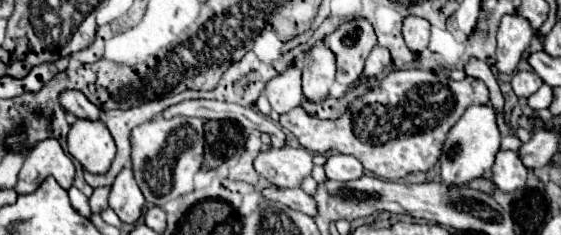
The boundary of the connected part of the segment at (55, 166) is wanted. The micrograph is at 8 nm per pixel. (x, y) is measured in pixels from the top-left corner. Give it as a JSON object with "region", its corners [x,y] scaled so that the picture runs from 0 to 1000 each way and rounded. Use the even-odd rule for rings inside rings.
{"region":[[[86,583],[64,609],[46,660],[32,736],[32,830],[57,821],[86,745],[93,745],[114,804],[125,804],[132,770],[132,694],[114,651],[100,583]]]}

